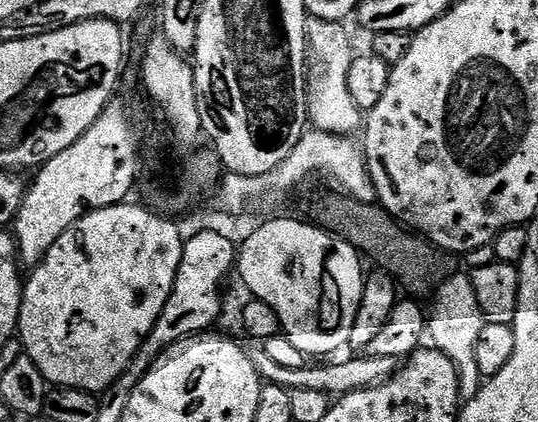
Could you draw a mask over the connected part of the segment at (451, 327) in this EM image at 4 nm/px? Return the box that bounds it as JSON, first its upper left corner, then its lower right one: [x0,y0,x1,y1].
[427,273,487,402]

